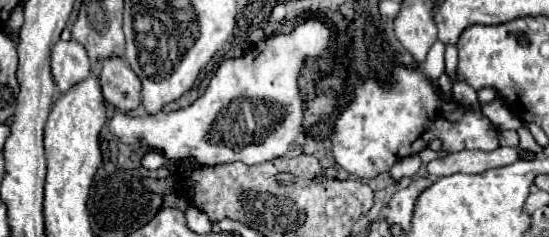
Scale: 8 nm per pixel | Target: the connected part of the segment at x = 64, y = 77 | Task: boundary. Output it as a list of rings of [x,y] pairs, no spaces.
[[[59,40],[51,52],[51,70],[59,92],[67,92],[71,86],[83,82],[91,74],[85,46],[75,40]]]

